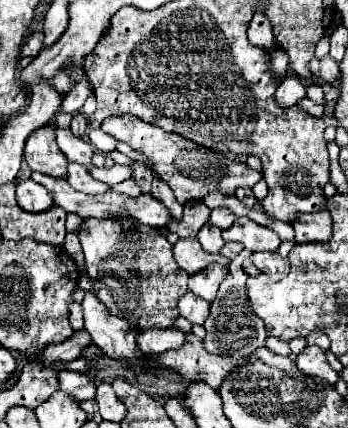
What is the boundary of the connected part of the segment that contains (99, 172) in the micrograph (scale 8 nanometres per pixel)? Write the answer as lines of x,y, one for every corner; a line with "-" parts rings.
115,164
113,168
91,168
89,174
91,174
93,178
97,178
97,180
109,184
109,186
113,186
113,184
117,184
117,182
127,180
127,178
131,176
131,168
129,168
129,166
117,166
117,164

